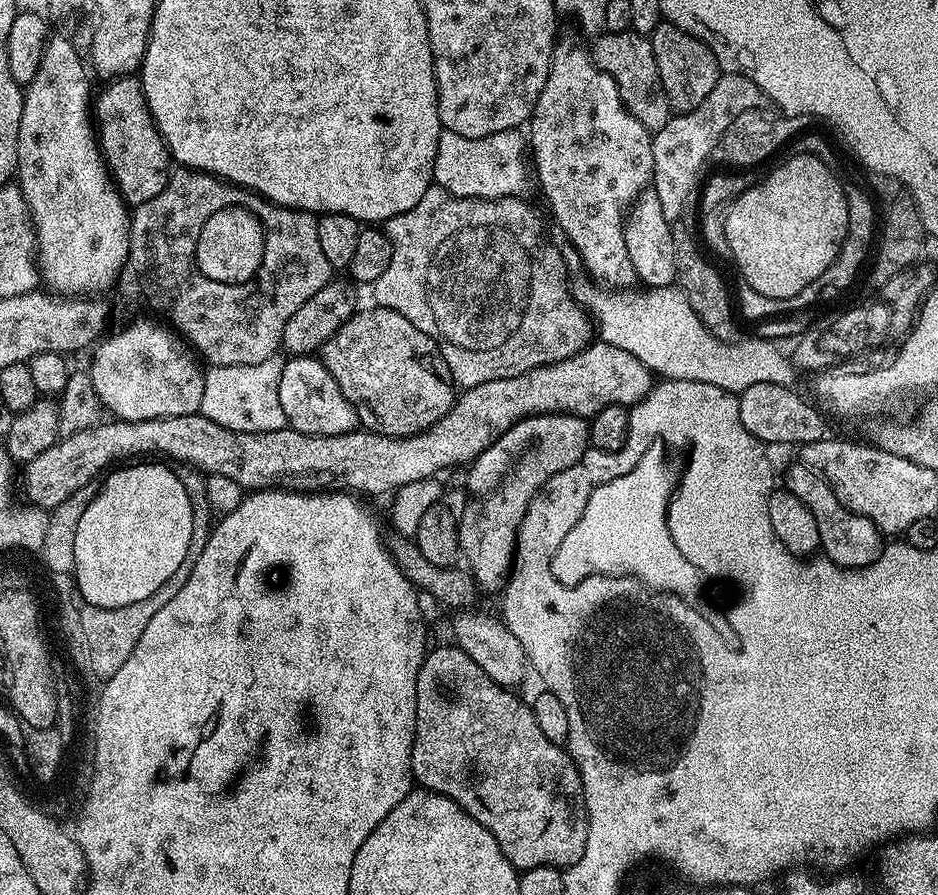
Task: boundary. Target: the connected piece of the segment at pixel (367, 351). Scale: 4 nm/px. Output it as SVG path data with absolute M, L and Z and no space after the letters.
M371 306L365 312L357 311L325 343L328 352L318 352L326 370L338 382L338 390L356 408L357 417L364 420L369 429L381 432L383 436L413 436L425 432L434 422L438 422L452 408L458 395L450 370L440 353L440 347L431 340L414 322L402 318L389 308Z

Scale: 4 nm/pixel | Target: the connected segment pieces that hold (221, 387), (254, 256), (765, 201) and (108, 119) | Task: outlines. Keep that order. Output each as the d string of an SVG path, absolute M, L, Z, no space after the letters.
M276 358L257 364L209 367L204 373L199 415L235 432L282 430L288 423L286 414L282 414L282 402L278 402L278 382L283 369L283 363Z
M239 206L216 211L203 223L196 239L195 260L199 272L211 281L244 284L263 267L266 233L248 209Z
M790 155L785 164L780 164L768 177L765 178L761 184L754 183L746 187L744 192L736 197L727 207L725 214L725 234L726 242L728 243L727 255L732 255L732 260L736 263L736 268L740 271L740 280L743 283L750 285L760 294L764 294L766 298L772 299L786 299L792 298L798 294L800 290L805 289L806 286L814 282L814 278L818 278L822 274L822 270L826 270L834 262L834 258L840 253L841 246L844 245L847 230L847 194L845 192L845 185L840 185L840 180L835 176L833 169L821 162L816 156L809 155Z
M139 75L117 76L105 84L108 85L101 92L99 89L94 100L94 127L100 153L104 156L116 191L125 204L135 206L142 202L150 202L150 198L159 194L168 181L168 148L152 121Z

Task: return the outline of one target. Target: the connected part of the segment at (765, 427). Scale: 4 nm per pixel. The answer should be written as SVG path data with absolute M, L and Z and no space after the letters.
M760 382L739 393L742 426L754 434L754 438L765 446L771 444L793 444L799 446L825 439L824 416L804 396L795 392L795 387Z

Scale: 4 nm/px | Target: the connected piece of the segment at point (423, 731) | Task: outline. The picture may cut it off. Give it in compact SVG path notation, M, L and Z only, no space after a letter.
M457 646L449 647L436 648L433 652L431 649L425 655L422 666L418 670L418 682L416 683L416 733L412 736L412 774L415 783L421 789L437 792L446 798L450 798L459 808L466 810L466 814L470 814L478 823L486 826L486 830L490 830L490 834L494 834L502 854L506 854L508 861L517 870L530 868L567 870L574 862L578 862L578 858L582 858L582 850L586 850L586 830L588 829L588 815L584 809L584 791L582 790L582 782L576 769L576 763L572 761L572 757L568 755L561 745L550 742L550 738L546 738L546 734L542 734L538 722L534 722L531 707L527 703L523 704L515 696L515 691L494 682L489 674L486 674L485 670L482 670L482 667L478 666L478 663L470 658L469 654L464 653Z

